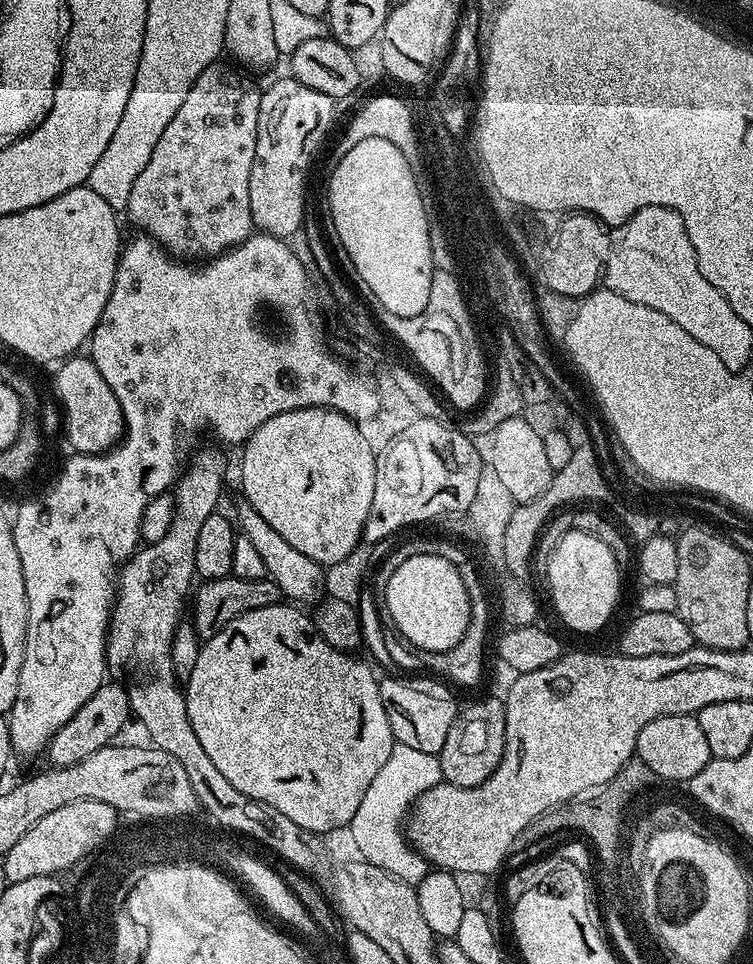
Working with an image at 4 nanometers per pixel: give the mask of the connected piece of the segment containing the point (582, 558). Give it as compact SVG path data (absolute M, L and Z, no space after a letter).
M573 530L565 534L549 555L546 573L552 604L568 628L596 632L612 616L620 600L620 568L607 539L594 532Z

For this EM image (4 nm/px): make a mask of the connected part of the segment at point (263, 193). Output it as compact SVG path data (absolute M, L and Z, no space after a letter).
M285 78L276 80L260 94L258 106L258 146L254 146L254 166L250 166L250 214L252 223L265 236L292 238L301 231L304 223L306 204L304 204L304 187L308 184L308 163L312 155L320 148L328 127L332 124L334 102L302 82Z

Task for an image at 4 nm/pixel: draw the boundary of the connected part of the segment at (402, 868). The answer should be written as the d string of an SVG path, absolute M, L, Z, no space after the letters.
M393 743L390 758L386 758L386 766L382 766L374 782L370 782L370 790L366 790L362 803L358 805L358 814L354 814L352 819L351 827L360 851L359 859L393 872L402 880L418 882L422 879L430 871L430 865L408 843L406 817L415 805L417 796L441 783L441 780L439 755L422 754L422 750Z

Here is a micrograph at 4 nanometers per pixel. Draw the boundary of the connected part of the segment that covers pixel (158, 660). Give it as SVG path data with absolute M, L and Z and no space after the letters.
M204 448L192 460L192 465L183 469L182 475L174 485L176 497L176 509L174 510L174 522L170 530L162 538L145 543L130 560L124 561L118 572L118 583L116 585L116 599L112 605L112 618L108 622L108 638L106 641L106 662L107 671L112 672L117 681L123 682L128 689L128 706L133 717L140 719L144 732L149 736L151 747L166 750L186 770L186 778L190 778L190 786L200 807L216 824L221 828L228 828L232 834L239 834L241 837L247 833L257 836L257 841L266 842L276 852L283 863L299 868L305 874L315 873L315 868L320 864L322 855L322 840L319 835L309 834L303 828L299 828L286 814L274 810L274 806L263 804L257 800L249 800L242 790L234 790L226 777L220 773L218 766L210 762L206 750L202 750L202 742L198 742L198 734L194 734L194 726L190 726L190 714L186 710L186 698L184 688L178 683L178 677L172 669L170 658L170 646L176 633L176 628L182 623L180 611L185 611L186 601L190 596L190 589L193 587L192 580L196 576L194 566L194 546L198 546L198 530L202 530L206 518L217 511L220 500L220 491L224 488L224 480L220 477L220 467L224 464L224 456L219 452L221 449Z

